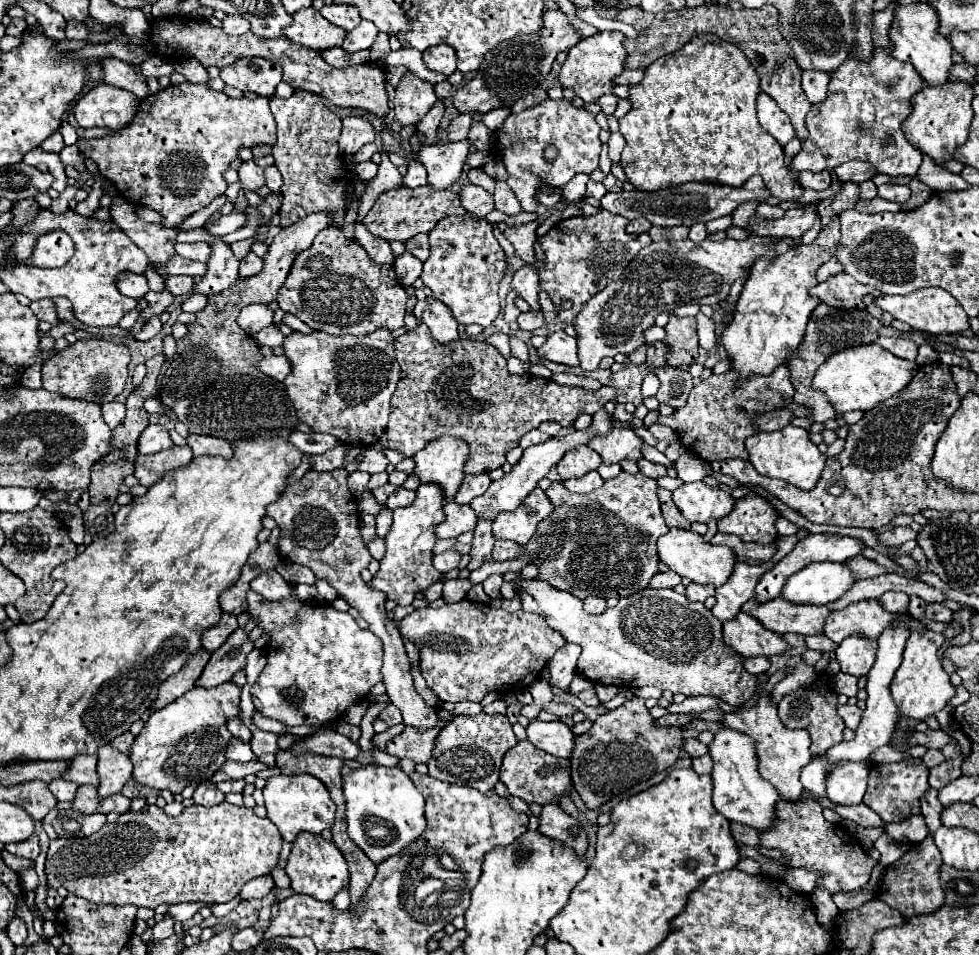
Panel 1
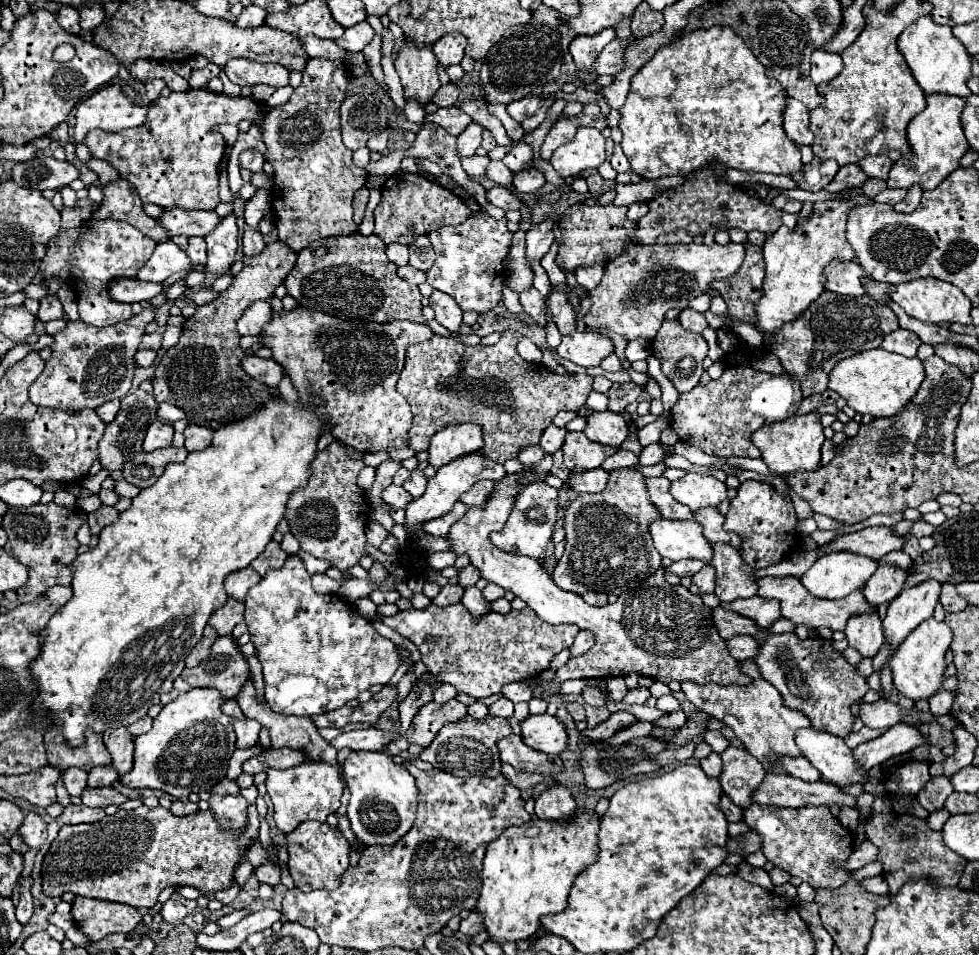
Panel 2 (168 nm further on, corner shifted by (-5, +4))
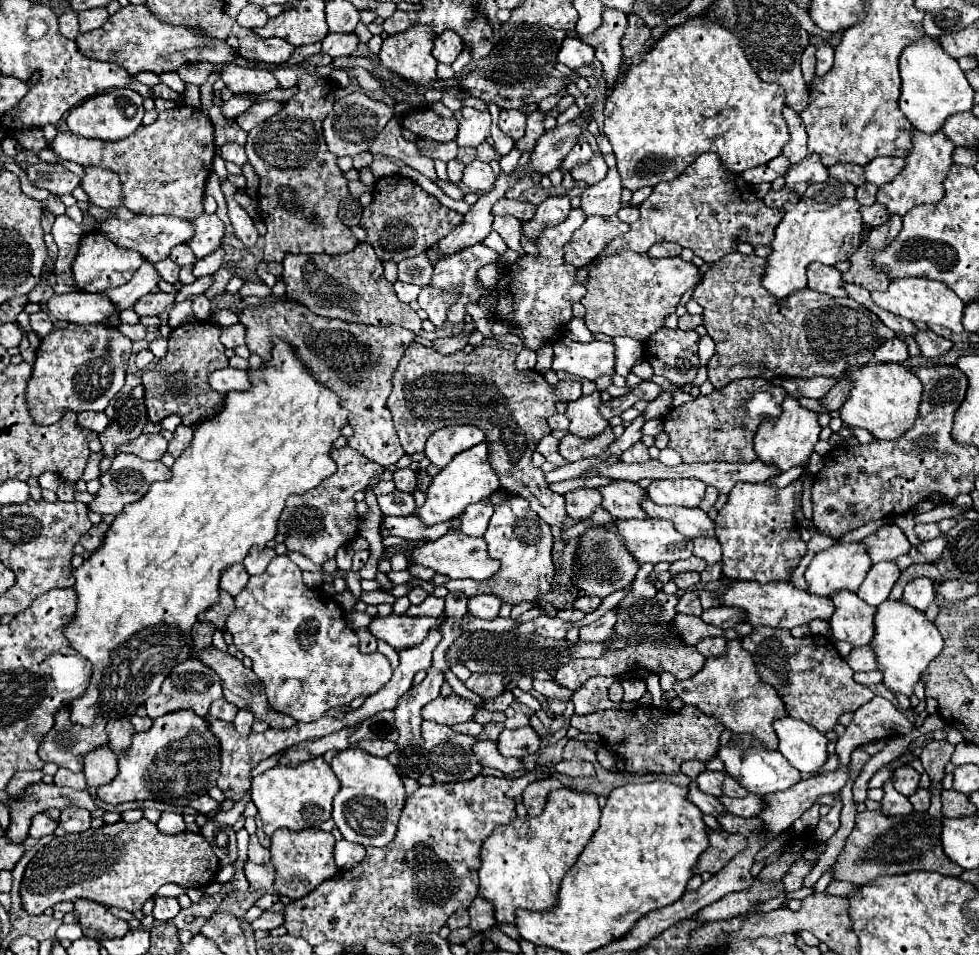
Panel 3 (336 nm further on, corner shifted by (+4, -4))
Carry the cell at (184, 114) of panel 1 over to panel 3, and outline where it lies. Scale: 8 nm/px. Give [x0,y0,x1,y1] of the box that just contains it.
[51,105,215,221]

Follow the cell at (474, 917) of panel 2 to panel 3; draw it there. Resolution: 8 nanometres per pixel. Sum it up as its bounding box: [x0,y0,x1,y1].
[469,897,495,933]

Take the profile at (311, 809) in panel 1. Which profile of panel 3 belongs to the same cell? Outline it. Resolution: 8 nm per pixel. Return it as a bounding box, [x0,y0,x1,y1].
[251,757,339,837]

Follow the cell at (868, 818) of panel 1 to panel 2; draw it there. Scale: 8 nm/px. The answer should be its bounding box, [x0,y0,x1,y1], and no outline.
[752,773,856,807]

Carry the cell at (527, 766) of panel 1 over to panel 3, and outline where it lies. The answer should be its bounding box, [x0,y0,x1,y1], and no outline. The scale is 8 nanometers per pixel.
[475,741,523,775]

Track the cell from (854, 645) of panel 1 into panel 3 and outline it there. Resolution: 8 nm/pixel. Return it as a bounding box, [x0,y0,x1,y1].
[829,591,877,647]

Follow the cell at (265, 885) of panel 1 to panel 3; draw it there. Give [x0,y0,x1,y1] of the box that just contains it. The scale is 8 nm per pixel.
[245,861,275,889]

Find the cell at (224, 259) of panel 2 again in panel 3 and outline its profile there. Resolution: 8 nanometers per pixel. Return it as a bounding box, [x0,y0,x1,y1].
[189,215,225,259]

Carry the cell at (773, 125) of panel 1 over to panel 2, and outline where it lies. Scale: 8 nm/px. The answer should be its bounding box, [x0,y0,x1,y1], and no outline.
[784,97,814,145]

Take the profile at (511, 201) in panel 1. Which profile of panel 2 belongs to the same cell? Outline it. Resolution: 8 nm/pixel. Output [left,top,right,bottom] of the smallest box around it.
[486,161,512,189]

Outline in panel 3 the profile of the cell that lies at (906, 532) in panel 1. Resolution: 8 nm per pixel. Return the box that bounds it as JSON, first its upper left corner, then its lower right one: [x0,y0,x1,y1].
[915,523,939,541]

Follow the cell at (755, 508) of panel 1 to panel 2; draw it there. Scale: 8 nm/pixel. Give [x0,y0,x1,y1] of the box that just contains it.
[724,481,799,567]

